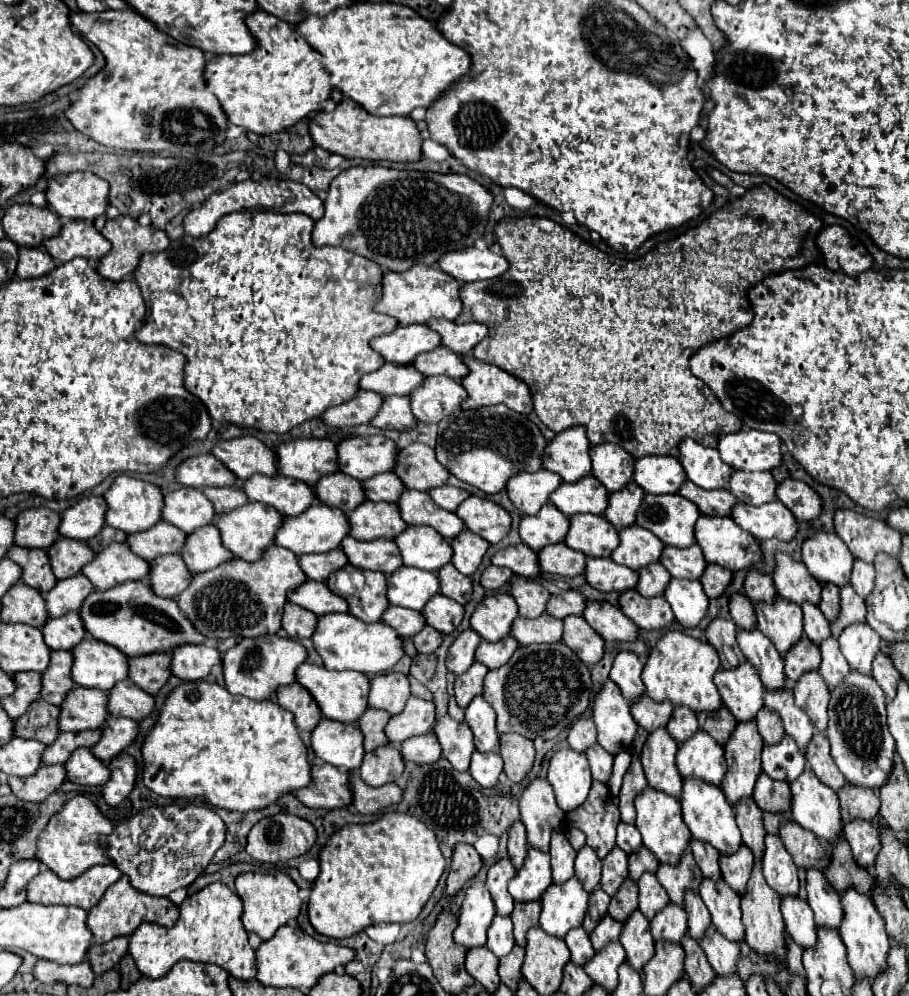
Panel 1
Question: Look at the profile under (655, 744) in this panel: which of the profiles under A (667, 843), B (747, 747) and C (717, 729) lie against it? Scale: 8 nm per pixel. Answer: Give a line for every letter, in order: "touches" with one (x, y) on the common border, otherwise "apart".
A: touches (663, 792)
B: apart
C: apart

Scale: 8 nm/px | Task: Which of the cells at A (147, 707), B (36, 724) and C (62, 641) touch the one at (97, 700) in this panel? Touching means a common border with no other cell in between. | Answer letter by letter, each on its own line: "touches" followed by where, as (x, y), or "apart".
A: touches (107, 703)
B: touches (58, 718)
C: apart

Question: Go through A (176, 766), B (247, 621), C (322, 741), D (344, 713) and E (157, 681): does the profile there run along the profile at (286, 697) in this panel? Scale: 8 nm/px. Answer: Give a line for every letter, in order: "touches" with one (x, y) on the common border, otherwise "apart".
A: touches (293, 718)
B: apart
C: touches (314, 728)
D: touches (313, 697)
E: apart

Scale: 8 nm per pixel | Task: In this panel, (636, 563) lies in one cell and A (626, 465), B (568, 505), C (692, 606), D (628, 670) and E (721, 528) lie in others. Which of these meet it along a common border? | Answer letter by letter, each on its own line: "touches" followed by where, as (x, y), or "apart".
A: apart
B: apart
C: apart
D: apart
E: apart

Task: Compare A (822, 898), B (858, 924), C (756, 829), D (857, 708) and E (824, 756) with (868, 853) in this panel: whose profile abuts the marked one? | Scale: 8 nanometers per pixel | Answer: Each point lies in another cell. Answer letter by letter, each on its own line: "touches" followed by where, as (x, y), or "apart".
A: apart
B: apart
C: apart
D: apart
E: apart

